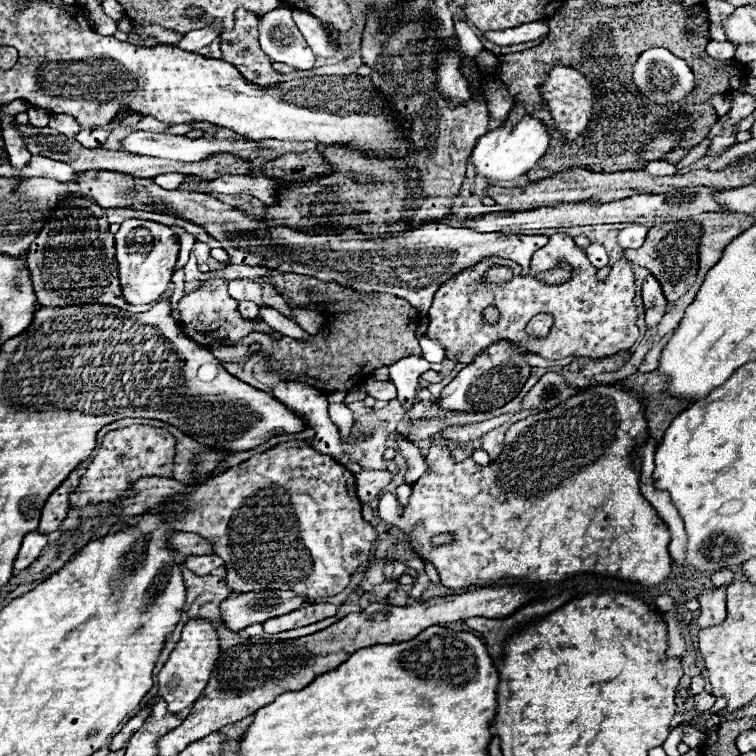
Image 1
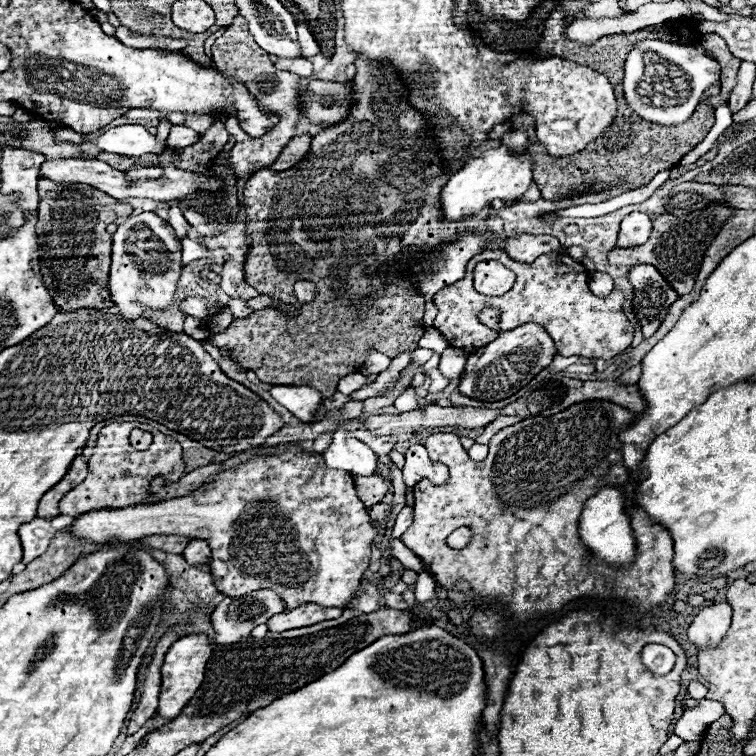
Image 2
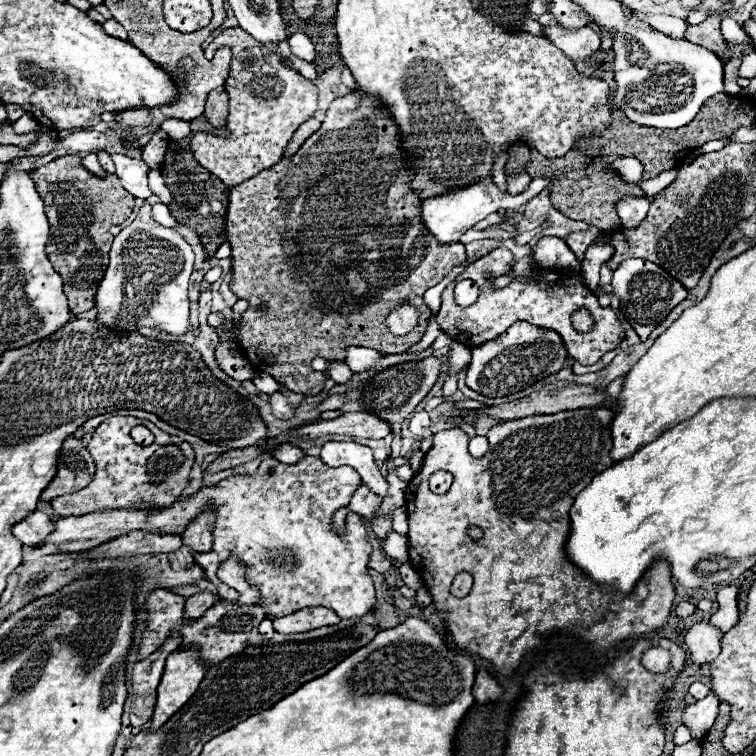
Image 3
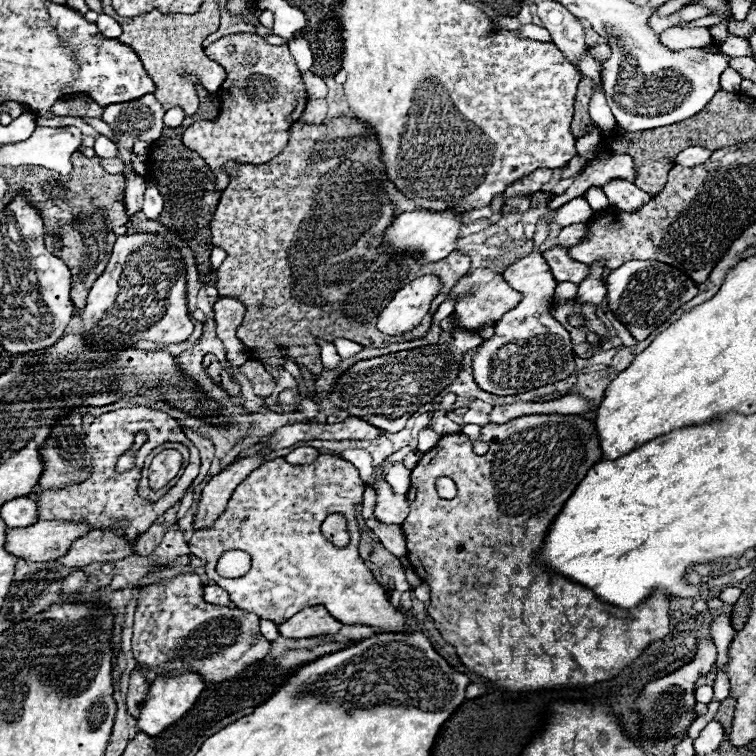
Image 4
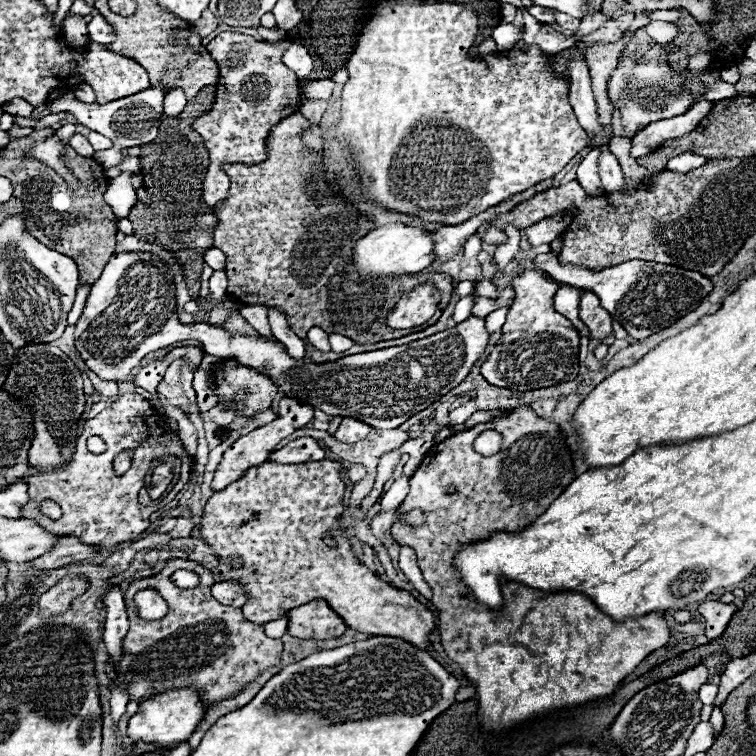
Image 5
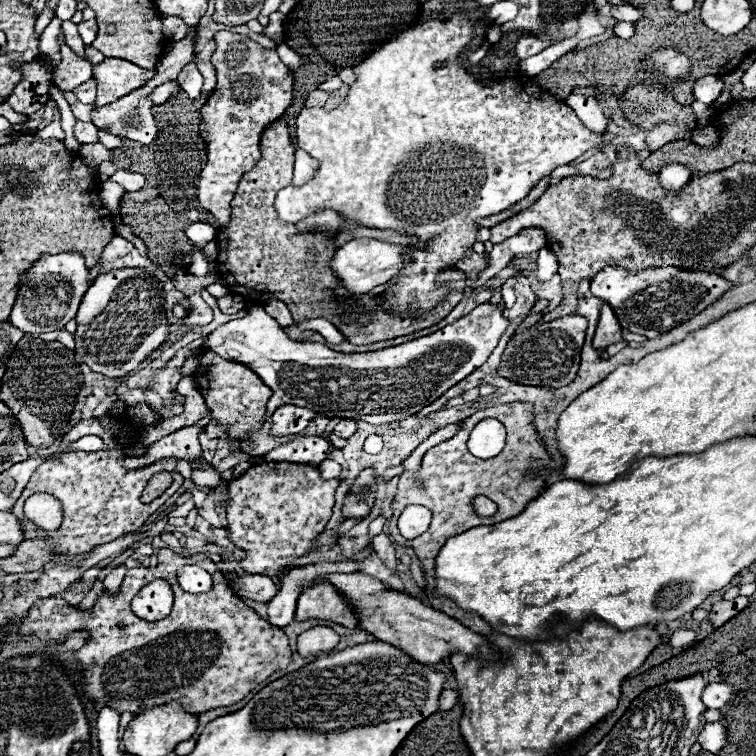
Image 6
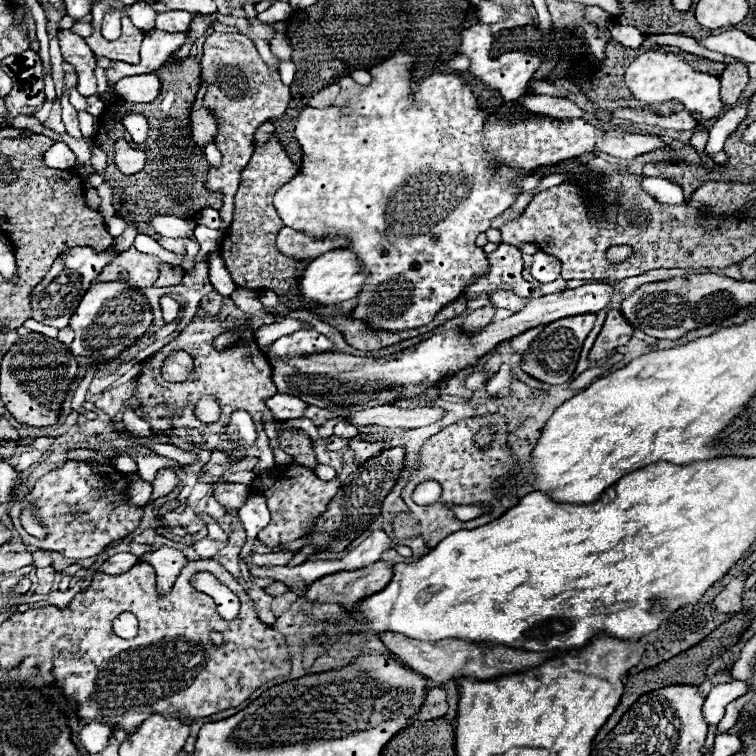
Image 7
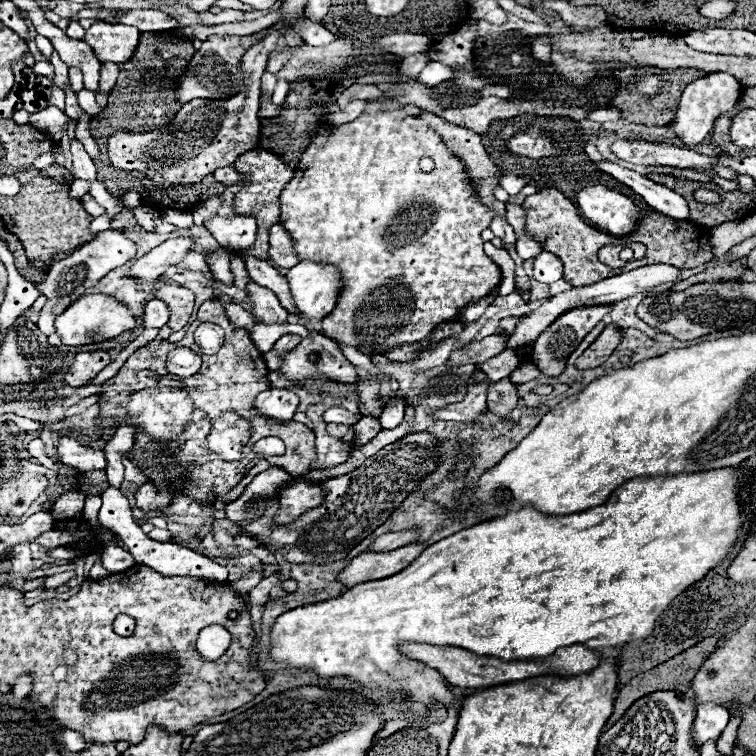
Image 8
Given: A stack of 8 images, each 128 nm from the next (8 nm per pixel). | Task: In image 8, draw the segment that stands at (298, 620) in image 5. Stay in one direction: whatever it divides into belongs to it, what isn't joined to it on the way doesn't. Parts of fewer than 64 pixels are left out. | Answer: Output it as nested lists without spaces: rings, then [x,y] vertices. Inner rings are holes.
[[[408,544],[388,552],[362,552],[350,560],[350,564],[338,574],[338,580],[352,588],[366,580],[380,580],[404,570],[410,562],[414,562],[428,544]]]

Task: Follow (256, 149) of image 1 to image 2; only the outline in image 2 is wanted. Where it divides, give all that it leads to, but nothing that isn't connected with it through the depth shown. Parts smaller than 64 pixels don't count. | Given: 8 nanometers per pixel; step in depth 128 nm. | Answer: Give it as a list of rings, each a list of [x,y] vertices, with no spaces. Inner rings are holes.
[[[124,124],[110,128],[102,136],[94,140],[94,146],[98,146],[104,152],[120,154],[120,156],[142,156],[142,154],[162,154],[166,150],[166,144],[160,144],[144,126],[140,124]]]

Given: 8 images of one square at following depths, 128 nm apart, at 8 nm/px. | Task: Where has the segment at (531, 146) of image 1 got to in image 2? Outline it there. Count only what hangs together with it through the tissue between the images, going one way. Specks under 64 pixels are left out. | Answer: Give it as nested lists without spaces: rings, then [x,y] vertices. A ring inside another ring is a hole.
[[[486,140],[480,144],[480,148],[472,154],[470,162],[456,172],[440,192],[440,210],[442,218],[448,224],[464,222],[466,216],[474,216],[490,206],[492,200],[520,200],[524,192],[532,184],[532,162],[530,154],[522,152],[518,156],[512,156],[506,152],[504,144],[498,140]]]

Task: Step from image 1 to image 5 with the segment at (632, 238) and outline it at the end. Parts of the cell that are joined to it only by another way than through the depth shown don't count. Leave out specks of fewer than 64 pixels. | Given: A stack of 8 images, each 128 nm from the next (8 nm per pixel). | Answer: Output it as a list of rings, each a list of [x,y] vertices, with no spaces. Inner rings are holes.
[[[602,150],[598,156],[598,176],[606,192],[624,190],[624,174],[620,170],[620,164],[616,162],[616,156],[610,150]]]

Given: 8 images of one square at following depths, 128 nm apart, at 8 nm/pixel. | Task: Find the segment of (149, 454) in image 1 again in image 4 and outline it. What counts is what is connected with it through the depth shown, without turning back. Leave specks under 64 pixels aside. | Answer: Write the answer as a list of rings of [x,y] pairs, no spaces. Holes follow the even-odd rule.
[[[148,406],[120,408],[120,410],[114,410],[114,412],[98,416],[90,424],[90,428],[86,432],[84,446],[86,448],[96,448],[96,450],[90,450],[90,454],[92,454],[92,474],[90,474],[90,478],[82,480],[80,484],[68,484],[66,488],[56,488],[56,490],[42,488],[36,494],[38,518],[52,518],[52,520],[66,520],[66,522],[68,520],[72,520],[72,522],[88,522],[88,526],[94,526],[96,530],[118,530],[118,532],[124,532],[124,536],[130,538],[130,542],[136,540],[142,532],[146,532],[160,514],[164,514],[178,500],[182,500],[182,496],[190,488],[192,480],[198,476],[198,468],[200,468],[200,464],[198,464],[200,462],[198,460],[198,452],[196,452],[194,444],[184,436],[184,432],[178,426],[178,422],[174,418],[170,418],[168,414],[164,414],[160,410],[152,410]],[[138,432],[146,432],[148,440],[136,452],[136,464],[134,464],[134,468],[128,470],[128,472],[124,472],[124,474],[118,474],[114,470],[116,460],[118,460],[120,454],[124,454],[134,444],[134,436]],[[166,442],[184,444],[190,450],[192,460],[184,468],[184,474],[178,478],[176,492],[168,492],[156,504],[150,504],[150,502],[144,502],[138,496],[140,470],[142,470],[142,464],[144,464],[146,456],[156,446],[166,444]]]

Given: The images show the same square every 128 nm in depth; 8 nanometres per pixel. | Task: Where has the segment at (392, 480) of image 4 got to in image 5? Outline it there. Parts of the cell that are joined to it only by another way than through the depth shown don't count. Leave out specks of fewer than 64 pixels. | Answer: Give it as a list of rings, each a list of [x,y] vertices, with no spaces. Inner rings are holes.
[[[400,476],[380,498],[380,510],[396,510],[396,506],[404,502],[406,494],[408,494],[408,478]]]

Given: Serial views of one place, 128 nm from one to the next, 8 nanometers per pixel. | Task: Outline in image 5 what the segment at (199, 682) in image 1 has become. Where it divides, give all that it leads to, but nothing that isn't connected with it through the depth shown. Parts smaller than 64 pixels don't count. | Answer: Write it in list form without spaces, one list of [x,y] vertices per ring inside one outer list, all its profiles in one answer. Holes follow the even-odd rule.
[[[194,688],[168,690],[164,694],[158,694],[154,698],[140,702],[138,712],[128,722],[126,736],[132,742],[148,742],[158,748],[172,748],[192,736],[192,732],[200,724],[202,716],[204,716],[204,706],[200,704],[200,696]]]

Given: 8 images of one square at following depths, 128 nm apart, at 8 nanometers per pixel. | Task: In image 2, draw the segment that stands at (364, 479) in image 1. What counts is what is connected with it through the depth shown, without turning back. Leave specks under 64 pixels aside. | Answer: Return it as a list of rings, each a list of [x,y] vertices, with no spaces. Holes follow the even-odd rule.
[[[380,474],[358,476],[358,478],[354,478],[354,484],[356,484],[358,496],[364,502],[364,506],[372,506],[372,504],[382,502],[382,498],[384,498],[384,494],[388,490],[388,482]]]

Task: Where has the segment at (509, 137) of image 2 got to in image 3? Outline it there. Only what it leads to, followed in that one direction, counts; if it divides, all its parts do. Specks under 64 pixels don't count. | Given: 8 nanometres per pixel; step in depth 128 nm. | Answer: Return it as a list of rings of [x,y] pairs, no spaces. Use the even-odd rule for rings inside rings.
[[[526,172],[516,174],[516,176],[508,176],[508,194],[522,194],[528,188],[530,180],[532,178]]]

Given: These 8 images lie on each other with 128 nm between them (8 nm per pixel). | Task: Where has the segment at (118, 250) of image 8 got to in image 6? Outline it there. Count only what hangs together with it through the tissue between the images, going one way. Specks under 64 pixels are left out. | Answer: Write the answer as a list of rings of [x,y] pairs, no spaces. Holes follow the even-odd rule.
[[[62,252],[56,256],[40,258],[34,268],[26,272],[20,284],[18,300],[10,314],[10,324],[20,328],[24,334],[42,334],[64,328],[78,312],[82,294],[88,290],[90,270],[84,264],[80,252]]]

